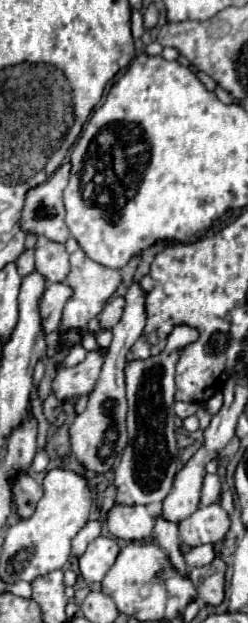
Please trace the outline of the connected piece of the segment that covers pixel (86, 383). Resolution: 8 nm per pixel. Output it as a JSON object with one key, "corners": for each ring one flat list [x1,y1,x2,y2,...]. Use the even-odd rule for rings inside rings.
{"corners":[[93,351,87,353,85,361,81,361,75,367,61,367,55,381,53,381,53,393,59,401,65,401,69,397,83,397,89,395,95,387,95,381,99,377,103,365,103,355]]}

